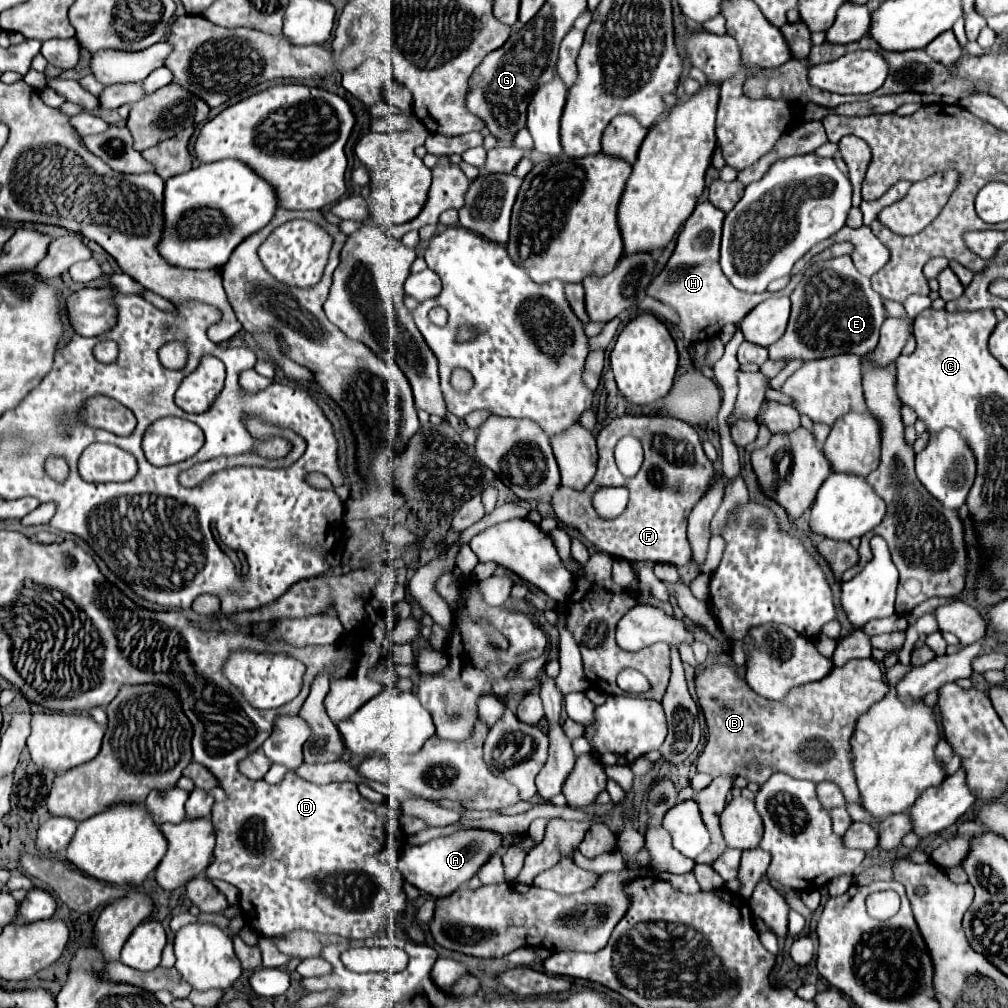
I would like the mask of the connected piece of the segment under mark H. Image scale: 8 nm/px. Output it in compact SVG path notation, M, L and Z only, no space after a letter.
M709 201L699 203L691 217L685 221L683 231L677 237L677 247L667 261L665 269L651 281L647 287L649 297L673 307L679 315L677 327L681 329L687 341L703 341L713 339L719 335L721 327L727 323L741 323L743 317L759 302L767 297L767 292L756 297L737 291L729 279L723 275L719 267L719 241L721 241L721 227L723 227L725 213L713 207Z

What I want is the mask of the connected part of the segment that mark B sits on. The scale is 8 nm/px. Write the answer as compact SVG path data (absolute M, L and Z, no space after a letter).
M853 659L843 667L833 667L821 681L793 689L785 701L757 697L745 685L745 679L733 673L733 667L719 663L695 675L695 689L709 727L707 745L697 761L701 773L713 777L735 773L763 785L773 773L783 771L813 783L833 781L841 785L849 803L861 805L849 741L857 719L889 691L875 659Z

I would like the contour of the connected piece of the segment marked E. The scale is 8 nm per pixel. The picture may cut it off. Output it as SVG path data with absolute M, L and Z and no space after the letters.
M847 255L811 263L797 289L791 293L791 303L789 327L785 335L769 347L769 359L773 361L789 363L793 359L823 359L843 353L863 357L877 347L879 329L887 319L883 299Z

